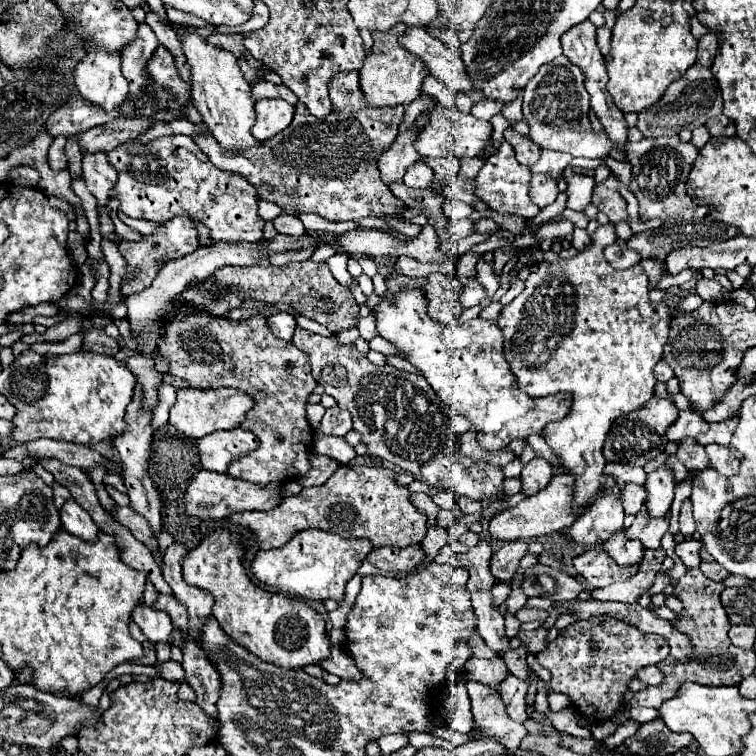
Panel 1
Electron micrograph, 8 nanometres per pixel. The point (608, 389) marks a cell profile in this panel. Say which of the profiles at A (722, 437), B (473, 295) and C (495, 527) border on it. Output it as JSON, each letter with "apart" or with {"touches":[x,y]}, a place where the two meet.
{"A":"apart","B":"apart","C":{"touches":[573,487]}}

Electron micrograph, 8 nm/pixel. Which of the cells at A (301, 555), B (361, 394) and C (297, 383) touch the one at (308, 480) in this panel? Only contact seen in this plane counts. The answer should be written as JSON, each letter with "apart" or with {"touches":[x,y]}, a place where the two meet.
{"A":"apart","B":"apart","C":{"touches":[310,465]}}

